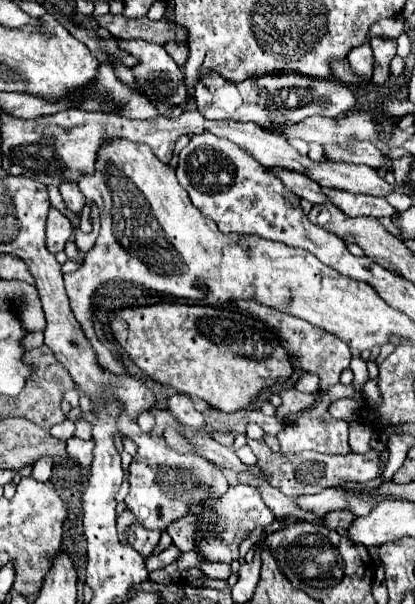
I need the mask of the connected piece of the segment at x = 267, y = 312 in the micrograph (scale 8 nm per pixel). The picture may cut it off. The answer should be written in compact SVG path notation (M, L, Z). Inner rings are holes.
M237 302L237 308L239 310L245 310L249 312L251 316L255 316L257 320L261 320L265 326L269 326L275 336L279 338L281 346L287 350L291 362L295 364L295 368L303 370L303 372L309 372L309 374L315 374L319 376L319 390L315 392L315 402L311 406L307 406L305 410L313 410L321 404L323 400L323 394L335 386L339 382L339 374L349 368L349 360L351 360L351 350L345 342L341 342L337 336L317 328L317 326L311 326L309 322L305 320L299 320L299 318L293 318L293 316L285 316L285 314L279 314L277 310L271 310L271 308L265 308L265 306L259 306L257 302Z

